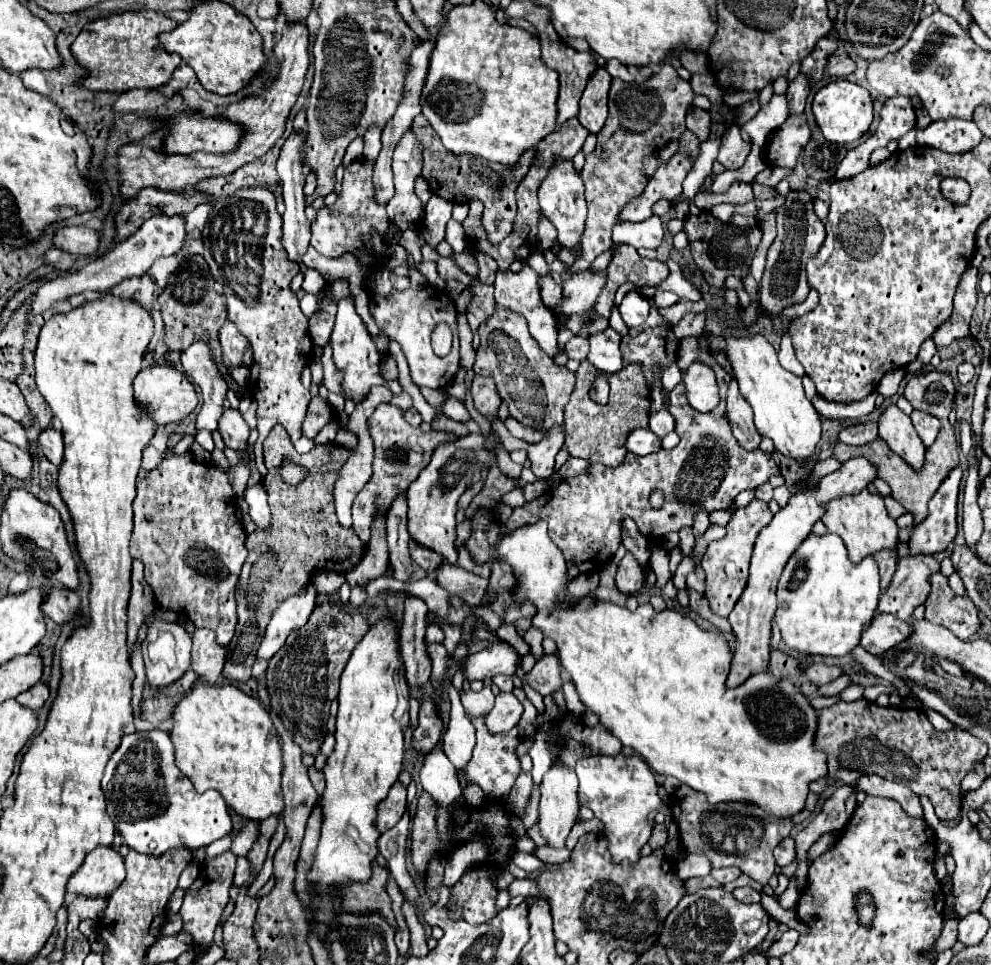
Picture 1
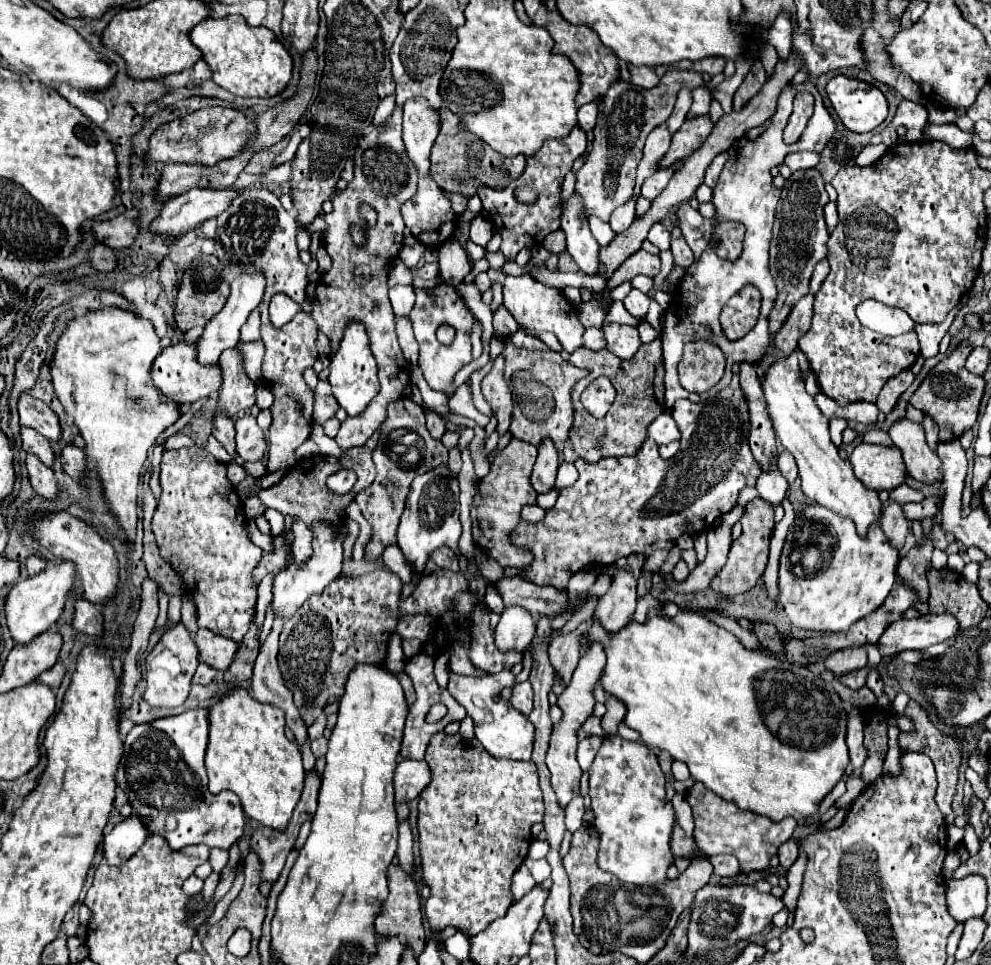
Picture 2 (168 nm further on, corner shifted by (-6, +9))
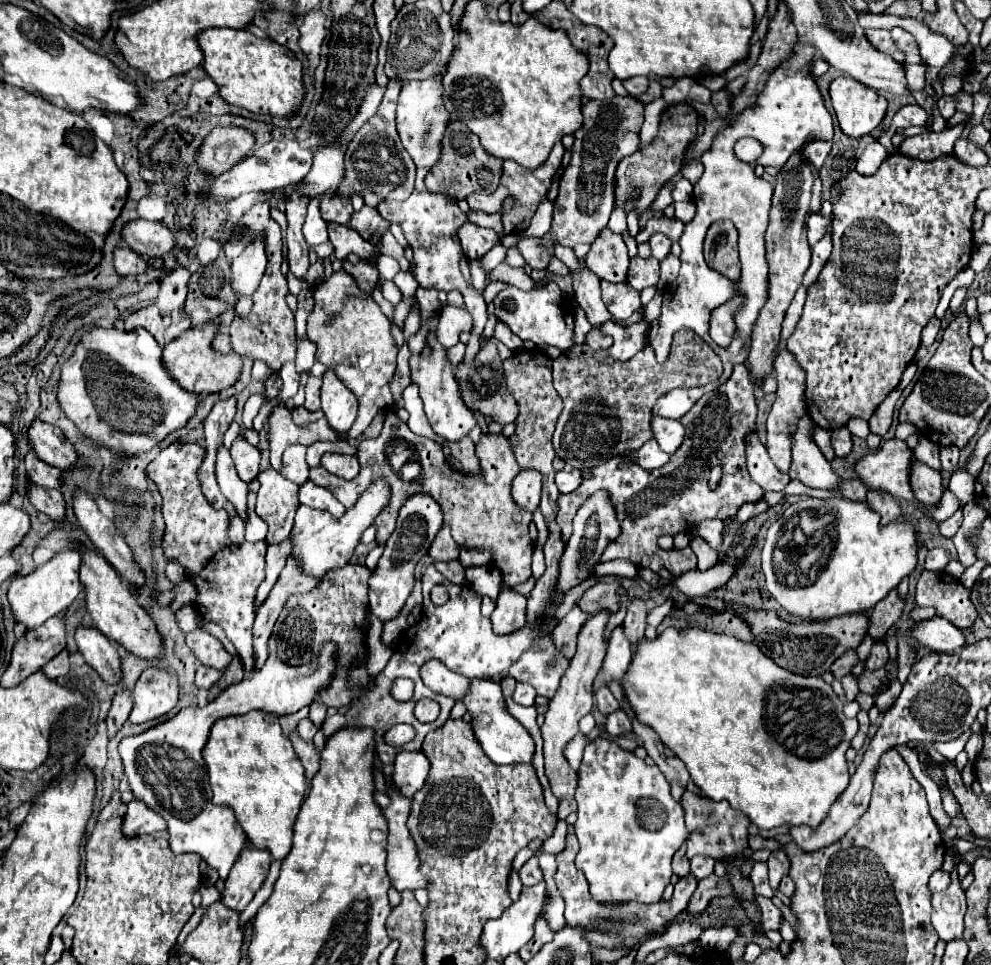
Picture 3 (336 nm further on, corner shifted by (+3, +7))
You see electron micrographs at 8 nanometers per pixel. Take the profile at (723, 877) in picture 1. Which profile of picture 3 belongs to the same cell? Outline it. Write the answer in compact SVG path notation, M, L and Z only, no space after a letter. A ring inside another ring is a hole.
M693 857L691 859L691 873L695 875L695 879L709 877L713 873L713 865L715 865L715 859L711 859L711 857Z

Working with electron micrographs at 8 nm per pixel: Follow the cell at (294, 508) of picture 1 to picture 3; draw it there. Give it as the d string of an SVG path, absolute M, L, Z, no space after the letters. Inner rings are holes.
M235 657L233 661L231 661L231 665L225 669L225 673L223 673L223 677L215 683L215 687L209 691L209 701L213 701L225 687L229 687L229 685L233 685L233 683L239 683L241 679L243 679L243 665L241 665L241 661Z

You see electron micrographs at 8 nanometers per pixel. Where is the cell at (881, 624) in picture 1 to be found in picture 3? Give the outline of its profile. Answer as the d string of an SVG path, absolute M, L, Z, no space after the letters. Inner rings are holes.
M933 617L917 623L913 629L913 641L919 645L927 645L935 651L959 651L967 645L967 639L961 629L953 627L953 623L943 617Z

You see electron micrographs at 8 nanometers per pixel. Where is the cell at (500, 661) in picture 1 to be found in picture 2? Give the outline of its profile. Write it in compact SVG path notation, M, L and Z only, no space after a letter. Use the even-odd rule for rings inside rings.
M508 607L500 615L500 623L494 631L494 643L502 651L524 651L536 633L534 617L522 607Z

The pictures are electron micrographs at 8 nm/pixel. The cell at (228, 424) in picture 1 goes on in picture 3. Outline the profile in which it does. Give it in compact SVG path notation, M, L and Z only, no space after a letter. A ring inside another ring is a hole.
M237 437L233 447L231 447L231 457L235 461L235 469L241 477L241 481L251 483L253 479L257 479L259 475L259 463L261 463L261 455L259 449L249 445L247 439Z

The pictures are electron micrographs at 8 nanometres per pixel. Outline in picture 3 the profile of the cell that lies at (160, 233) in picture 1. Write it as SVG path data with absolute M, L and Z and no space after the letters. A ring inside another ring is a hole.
M269 141L265 145L261 145L259 149L255 149L251 155L247 155L245 159L241 159L231 171L213 177L211 185L209 185L209 195L211 197L239 197L243 193L251 193L251 191L261 191L261 193L269 193L275 189L283 189L287 185L297 185L303 181L303 177L309 173L313 161L313 151L301 147L297 141Z

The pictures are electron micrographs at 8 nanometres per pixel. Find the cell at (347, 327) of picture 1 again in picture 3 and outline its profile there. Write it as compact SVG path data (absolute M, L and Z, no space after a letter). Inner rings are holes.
M333 371L323 375L321 387L321 411L333 431L337 431L337 441L347 439L347 431L351 429L357 415L357 399L355 395L337 379Z

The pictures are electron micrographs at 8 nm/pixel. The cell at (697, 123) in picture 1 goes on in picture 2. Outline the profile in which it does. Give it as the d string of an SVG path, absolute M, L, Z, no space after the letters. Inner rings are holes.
M700 115L700 117L692 119L692 121L686 121L678 129L678 133L674 133L672 145L670 145L668 153L662 159L662 167L668 167L678 159L690 157L706 141L712 127L714 127L714 123L712 123L712 119L708 115Z

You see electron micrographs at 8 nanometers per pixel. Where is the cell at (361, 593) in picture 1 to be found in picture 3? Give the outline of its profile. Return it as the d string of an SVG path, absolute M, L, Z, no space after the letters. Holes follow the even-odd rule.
M389 409L381 435L377 439L363 439L357 447L357 459L361 463L361 471L355 479L341 479L318 465L310 469L309 480L329 489L345 507L353 507L355 499L359 499L359 495L373 483L373 477L385 477L391 485L391 503L375 519L379 545L385 545L385 541L393 533L399 509L403 507L405 499L409 499L409 495L415 495L415 493L431 495L439 503L439 507L443 509L443 525L451 527L451 535L453 535L455 543L463 549L477 549L477 547L493 549L493 565L503 571L505 585L513 587L513 585L525 583L531 577L533 541L531 541L529 531L527 531L527 525L531 523L531 513L519 509L511 497L511 483L521 469L513 457L513 451L509 447L509 439L503 435L493 435L493 433L482 435L475 447L475 453L485 475L467 477L465 473L451 469L451 465L445 461L441 445L437 445L431 439L415 435L407 427L407 423L399 421L395 411ZM391 441L403 441L419 455L419 463L421 463L421 477L419 479L403 481L401 475L397 471L393 471L389 457L387 457L387 445Z

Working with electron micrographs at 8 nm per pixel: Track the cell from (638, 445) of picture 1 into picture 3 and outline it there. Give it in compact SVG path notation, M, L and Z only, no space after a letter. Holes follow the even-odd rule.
M653 417L653 433L659 447L669 455L675 453L685 439L685 427L681 421L675 421L675 419Z

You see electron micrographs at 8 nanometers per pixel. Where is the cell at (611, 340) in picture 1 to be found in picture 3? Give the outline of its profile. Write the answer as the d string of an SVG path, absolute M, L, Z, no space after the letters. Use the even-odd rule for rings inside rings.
M607 321L601 325L601 333L613 337L615 343L609 349L609 355L617 361L629 361L649 343L649 323L647 321L631 323L631 325Z

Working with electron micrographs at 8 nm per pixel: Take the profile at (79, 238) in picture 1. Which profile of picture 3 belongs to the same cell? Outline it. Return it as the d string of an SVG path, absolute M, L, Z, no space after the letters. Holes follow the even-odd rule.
M135 219L123 229L125 243L145 259L157 259L177 247L175 235L159 221Z

